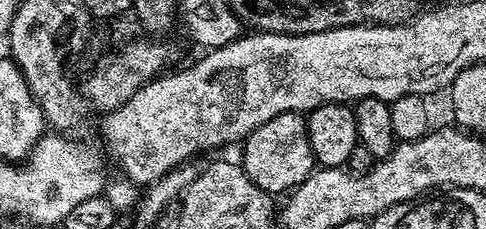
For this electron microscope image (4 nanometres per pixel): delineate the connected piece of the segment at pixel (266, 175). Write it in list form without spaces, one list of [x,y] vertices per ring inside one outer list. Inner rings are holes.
[[[300,112],[276,114],[276,118],[264,122],[264,126],[260,126],[251,136],[246,137],[246,149],[242,152],[240,167],[252,182],[256,182],[256,186],[260,186],[260,190],[271,194],[289,193],[315,171],[316,161],[308,138],[306,122],[307,117]]]

